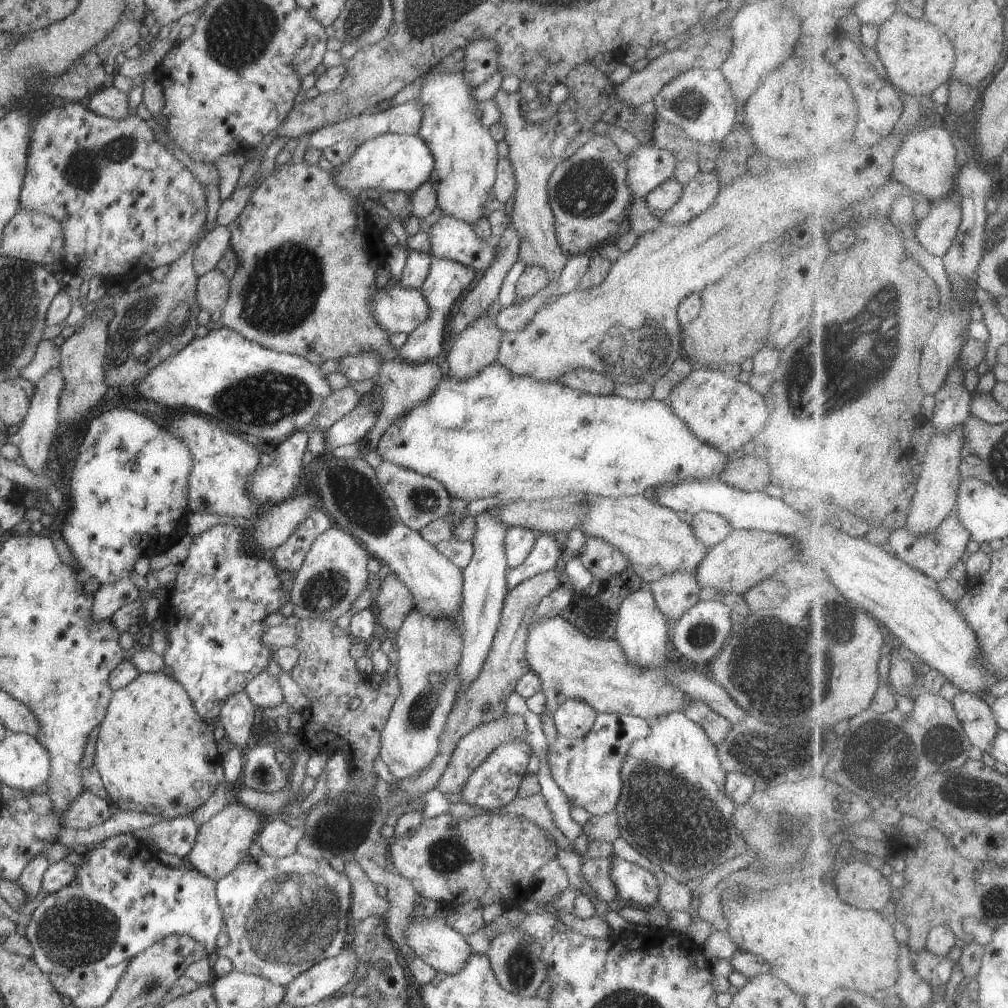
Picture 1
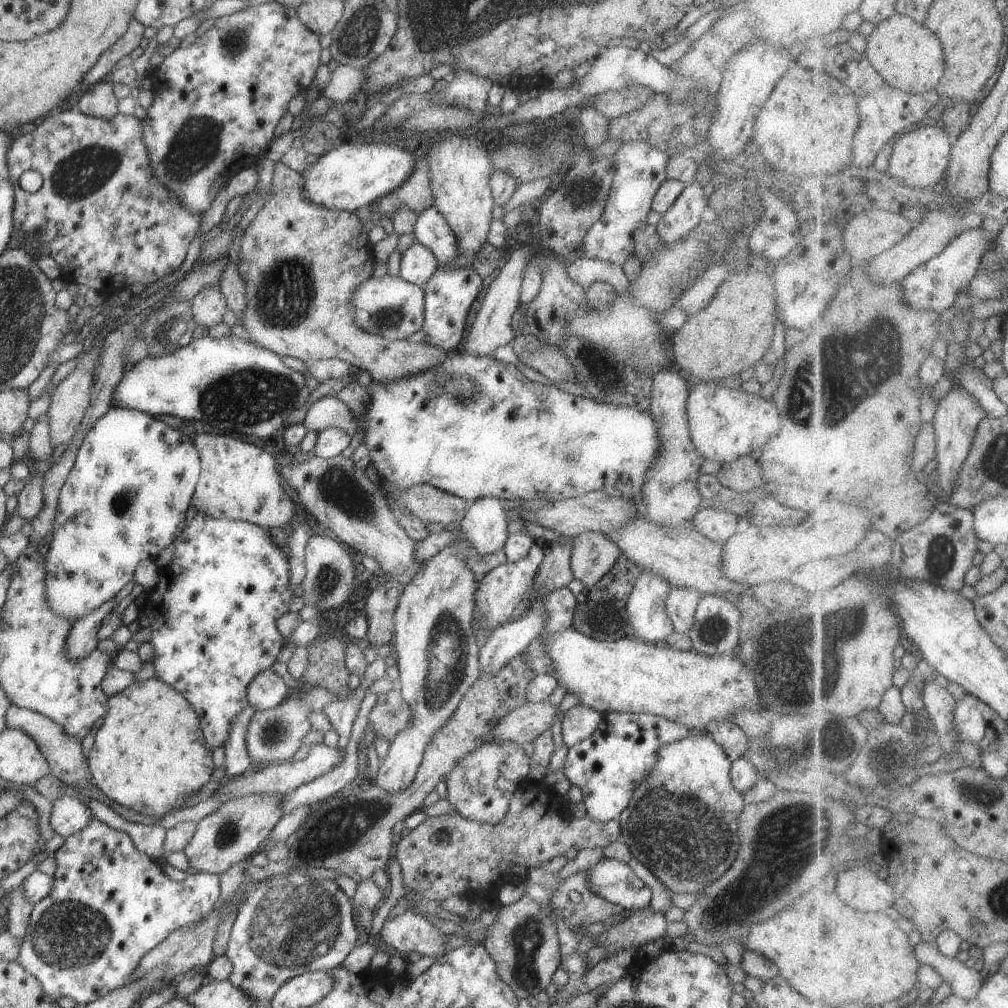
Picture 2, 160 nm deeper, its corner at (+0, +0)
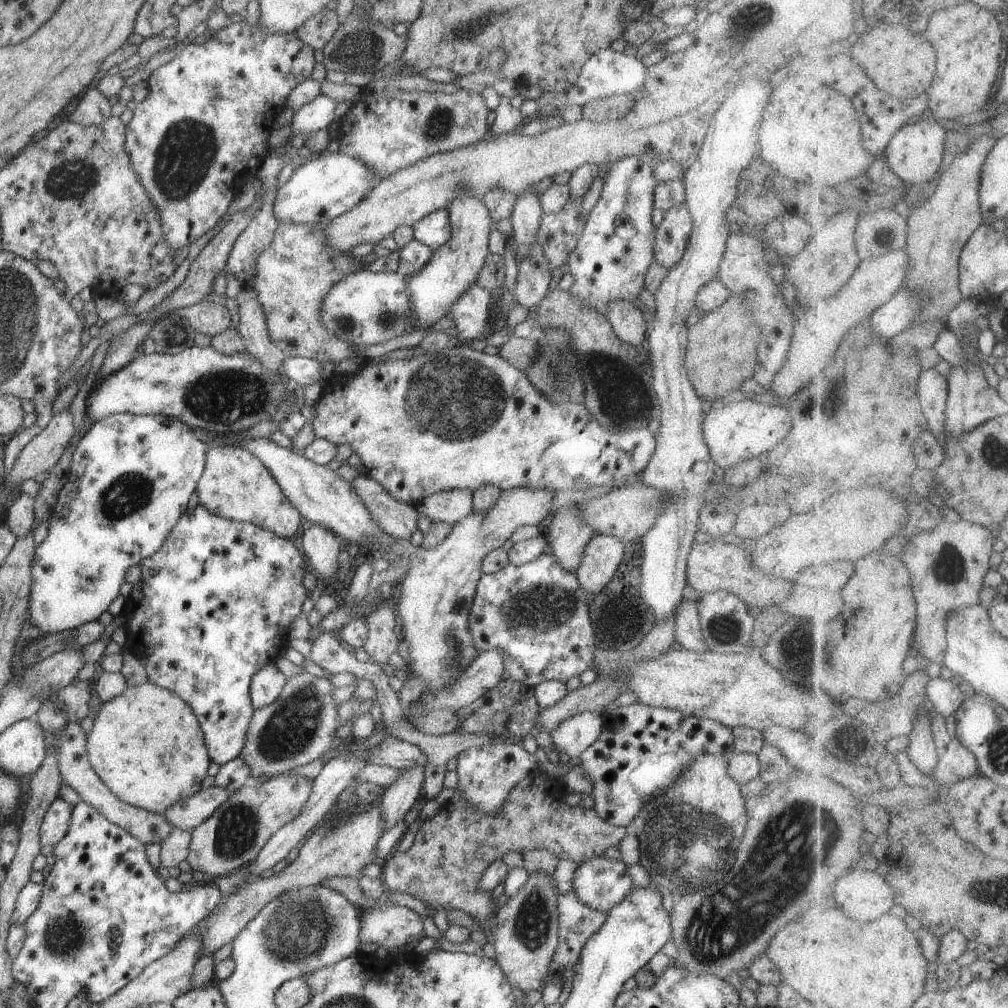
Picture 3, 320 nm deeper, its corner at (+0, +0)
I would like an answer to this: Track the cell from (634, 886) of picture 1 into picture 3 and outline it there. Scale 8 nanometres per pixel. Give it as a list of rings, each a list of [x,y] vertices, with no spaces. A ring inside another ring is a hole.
[[[592,858],[574,872],[573,892],[580,902],[608,913],[634,890],[628,865],[621,860]]]

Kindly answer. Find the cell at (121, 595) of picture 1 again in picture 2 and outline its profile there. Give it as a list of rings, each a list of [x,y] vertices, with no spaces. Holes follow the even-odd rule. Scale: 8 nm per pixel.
[[[110,598],[100,608],[94,608],[88,616],[74,623],[66,638],[66,656],[70,660],[82,660],[92,654],[92,650],[99,644],[98,632],[102,628],[102,620],[115,612],[117,606],[115,598]]]

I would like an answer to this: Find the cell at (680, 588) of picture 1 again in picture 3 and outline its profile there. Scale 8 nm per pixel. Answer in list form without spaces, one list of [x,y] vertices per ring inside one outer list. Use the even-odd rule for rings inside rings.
[[[686,597],[675,609],[674,636],[683,649],[693,652],[708,651],[700,625],[698,601]]]

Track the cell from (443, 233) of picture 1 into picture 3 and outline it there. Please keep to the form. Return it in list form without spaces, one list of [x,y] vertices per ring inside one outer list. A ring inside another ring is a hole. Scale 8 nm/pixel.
[[[438,210],[418,220],[413,227],[413,239],[426,244],[433,252],[441,248],[451,238],[448,212]]]

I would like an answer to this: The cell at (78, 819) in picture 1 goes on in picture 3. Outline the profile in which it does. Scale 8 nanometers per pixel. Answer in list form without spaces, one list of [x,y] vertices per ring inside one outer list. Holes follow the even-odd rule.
[[[57,797],[46,810],[40,826],[41,846],[55,846],[70,830],[72,808],[62,798]]]

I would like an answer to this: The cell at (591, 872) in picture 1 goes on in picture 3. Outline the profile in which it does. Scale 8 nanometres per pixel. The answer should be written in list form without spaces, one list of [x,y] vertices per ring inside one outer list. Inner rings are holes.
[[[573,891],[565,895],[559,894],[556,902],[558,902],[556,910],[558,910],[559,944],[552,958],[550,970],[548,970],[549,976],[546,977],[546,985],[558,984],[562,987],[564,972],[575,969],[575,964],[578,963],[584,944],[590,939],[590,936],[593,936],[602,927],[602,924],[606,921],[607,913],[586,906],[586,904],[580,902],[580,898]]]

